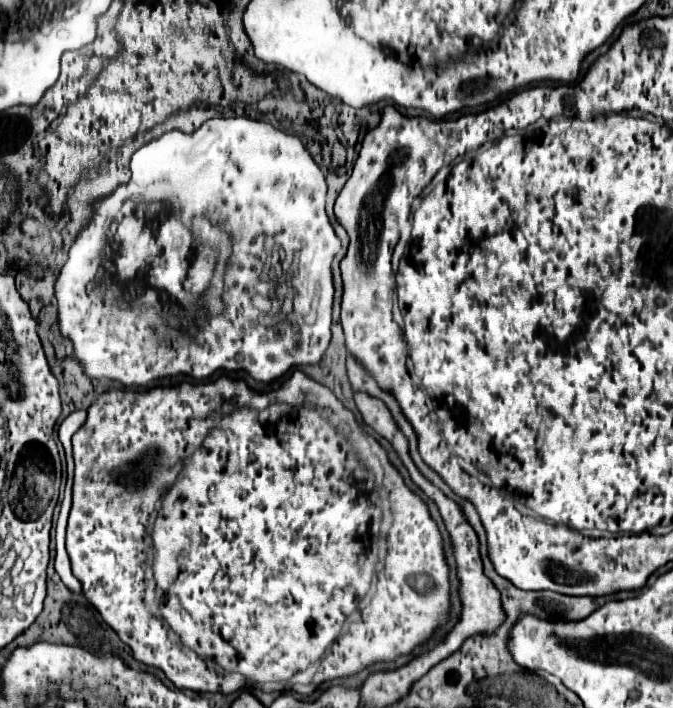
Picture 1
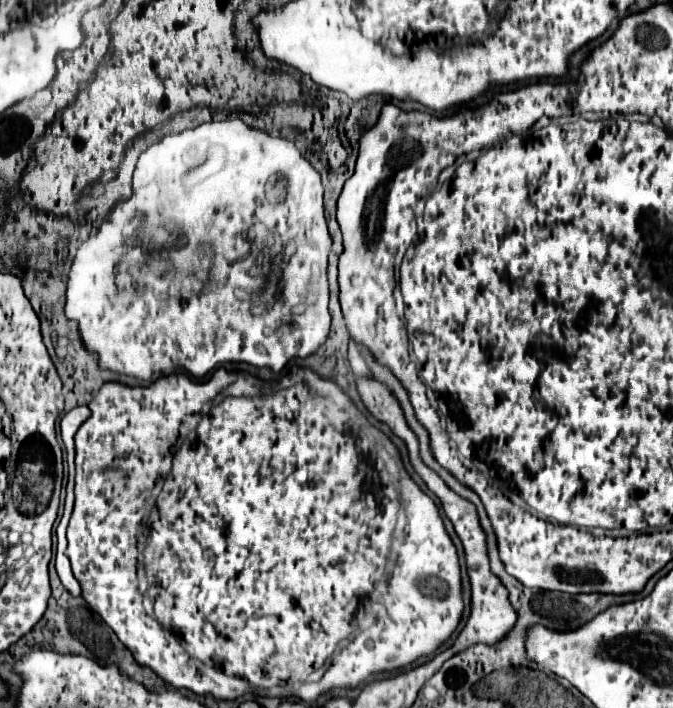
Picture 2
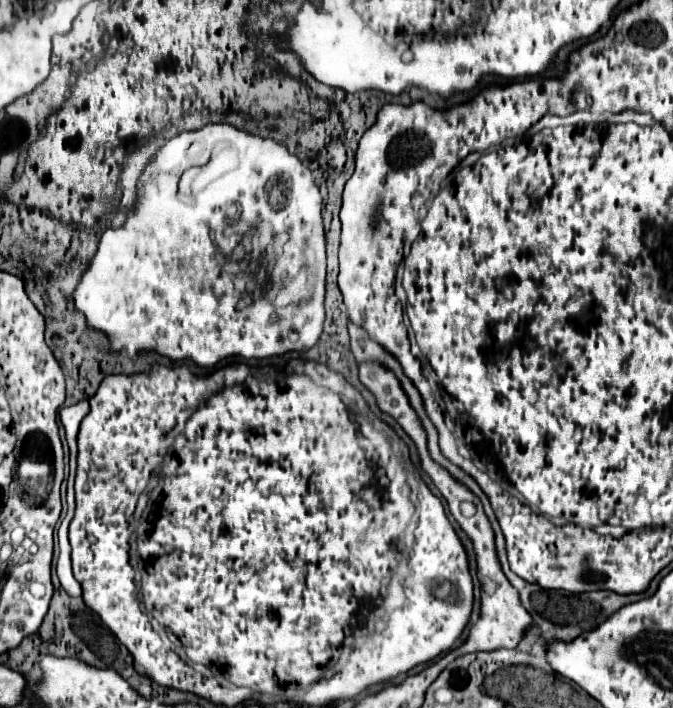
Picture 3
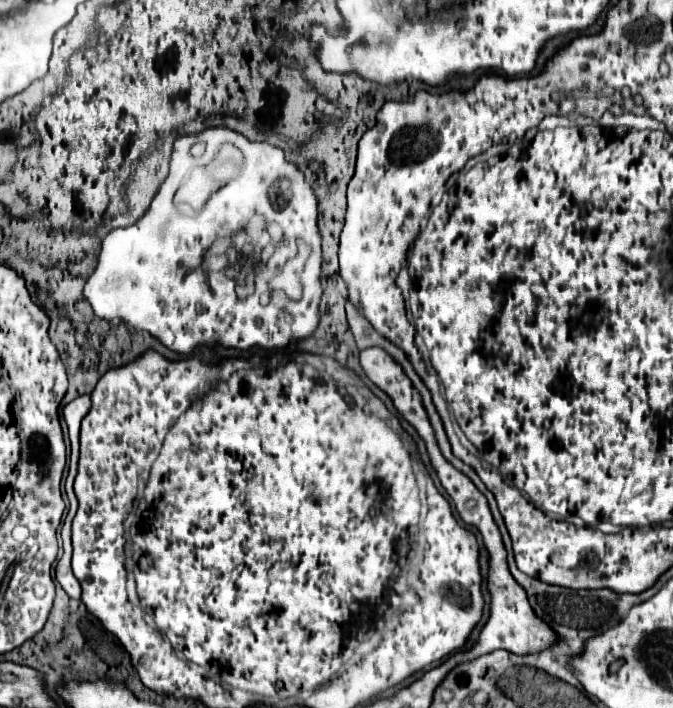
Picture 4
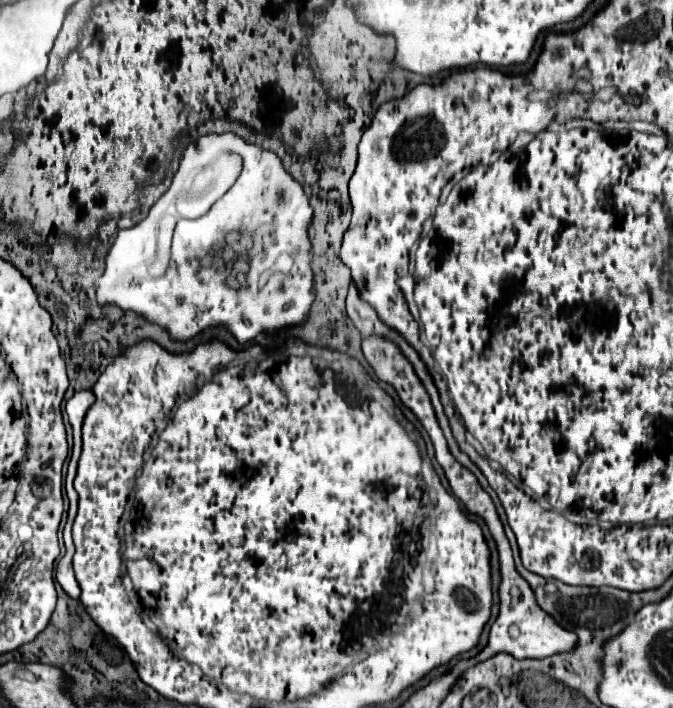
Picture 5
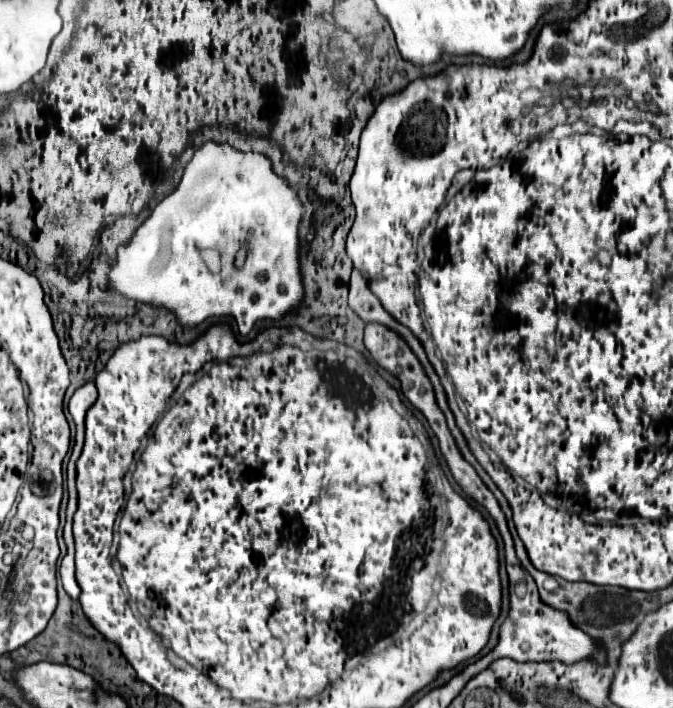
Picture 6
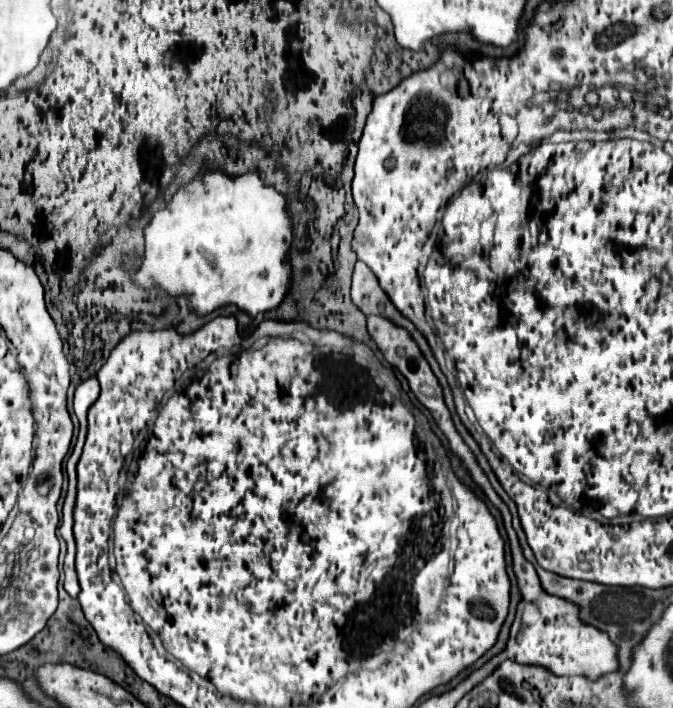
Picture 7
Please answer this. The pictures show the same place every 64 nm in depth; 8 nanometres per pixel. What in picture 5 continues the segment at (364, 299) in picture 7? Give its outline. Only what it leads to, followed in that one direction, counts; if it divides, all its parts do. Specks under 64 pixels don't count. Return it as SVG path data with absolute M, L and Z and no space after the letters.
M354 280L350 282L350 292L348 292L348 300L346 300L346 310L348 310L348 316L354 320L356 328L360 330L362 338L378 332L378 334L382 334L382 336L386 336L386 338L392 340L394 330L392 330L392 328L386 328L386 326L382 324L382 320L378 320L378 314L374 312L374 308L370 308L370 306L360 298Z

